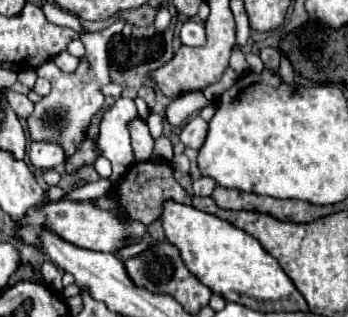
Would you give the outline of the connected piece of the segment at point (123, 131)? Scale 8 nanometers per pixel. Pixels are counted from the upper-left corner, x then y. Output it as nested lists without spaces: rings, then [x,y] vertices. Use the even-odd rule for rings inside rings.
[[[121,96],[107,112],[103,112],[99,122],[99,140],[97,146],[101,156],[113,164],[111,182],[119,184],[125,170],[135,162],[131,142],[129,142],[129,120],[135,120],[137,108],[131,98]]]

